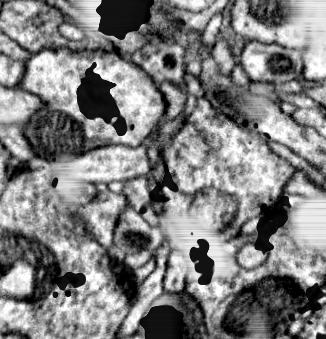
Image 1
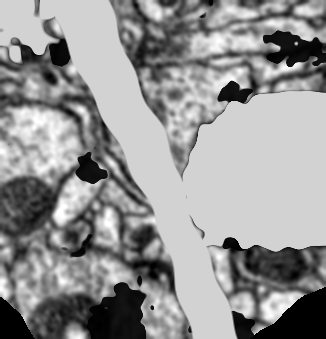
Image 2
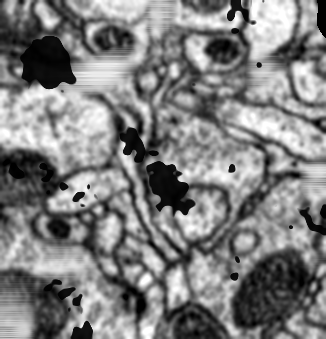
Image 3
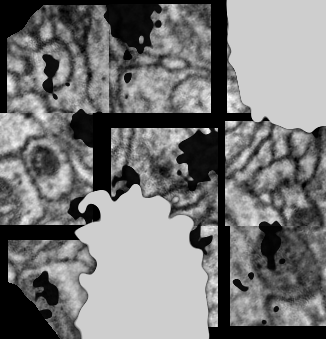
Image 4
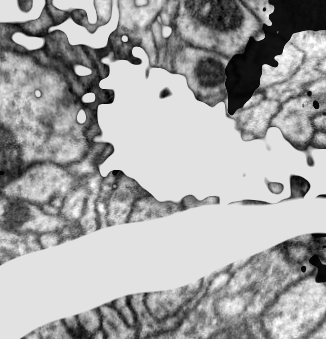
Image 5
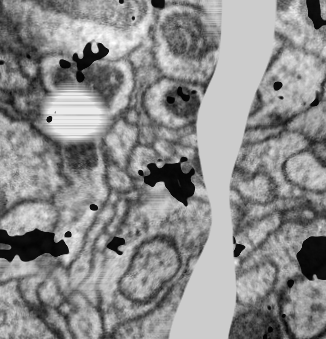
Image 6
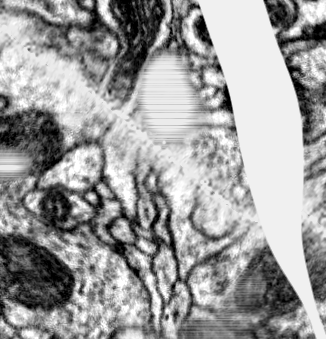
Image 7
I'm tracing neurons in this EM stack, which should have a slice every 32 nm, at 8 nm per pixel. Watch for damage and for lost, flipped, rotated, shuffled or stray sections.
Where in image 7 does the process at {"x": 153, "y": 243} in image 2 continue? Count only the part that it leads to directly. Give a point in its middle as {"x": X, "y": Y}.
{"x": 122, "y": 232}

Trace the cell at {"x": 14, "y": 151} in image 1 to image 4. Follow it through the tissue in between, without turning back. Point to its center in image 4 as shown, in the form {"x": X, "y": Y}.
{"x": 314, "y": 303}

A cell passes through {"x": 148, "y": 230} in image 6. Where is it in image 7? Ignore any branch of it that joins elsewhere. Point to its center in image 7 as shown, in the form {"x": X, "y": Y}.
{"x": 220, "y": 153}

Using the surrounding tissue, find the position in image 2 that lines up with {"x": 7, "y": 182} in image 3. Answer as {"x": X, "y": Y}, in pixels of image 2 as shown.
{"x": 11, "y": 218}

